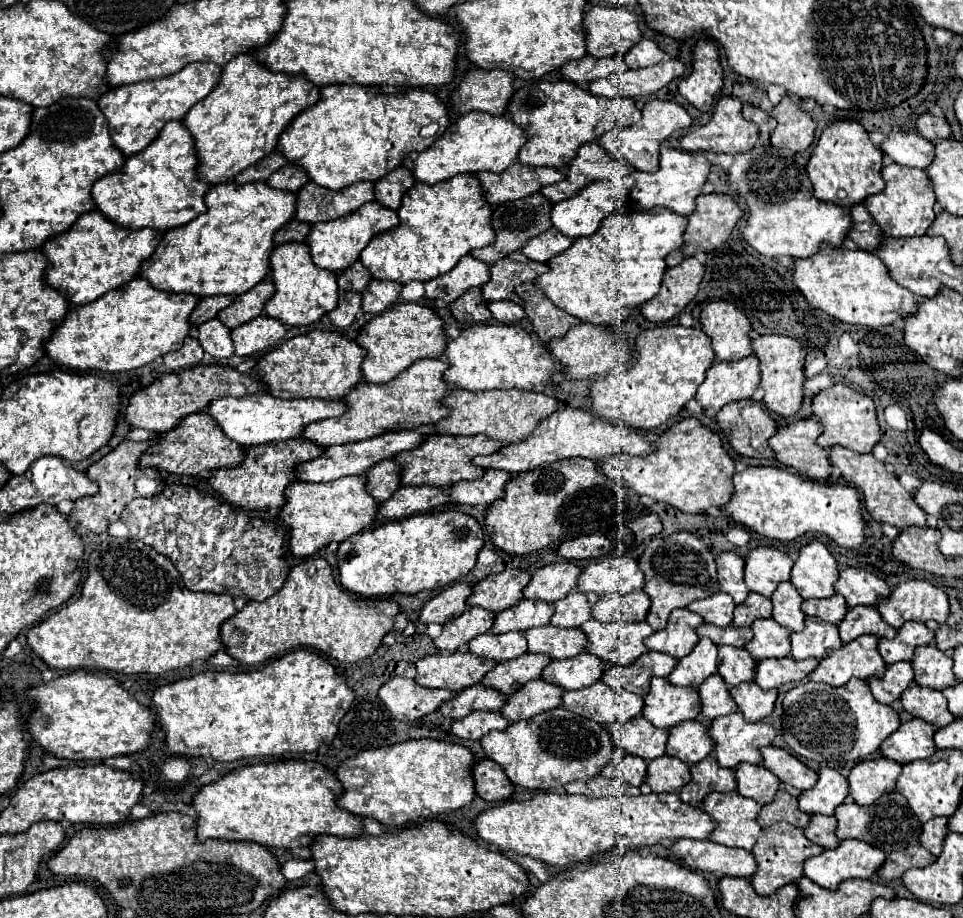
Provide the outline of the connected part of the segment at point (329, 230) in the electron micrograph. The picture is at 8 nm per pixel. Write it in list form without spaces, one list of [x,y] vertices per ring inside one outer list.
[[[370,202],[368,206],[360,206],[360,210],[356,210],[356,214],[350,214],[348,218],[338,218],[336,222],[314,224],[306,244],[310,246],[310,254],[312,254],[312,260],[316,262],[316,266],[330,270],[330,272],[342,272],[360,258],[360,252],[366,248],[366,244],[374,236],[388,232],[388,230],[396,228],[398,224],[400,224],[400,218],[394,210],[386,210],[378,202]]]

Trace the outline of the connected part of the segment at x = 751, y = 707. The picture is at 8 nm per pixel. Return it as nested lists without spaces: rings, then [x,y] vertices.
[[[756,682],[730,688],[730,694],[748,722],[768,718],[774,712],[774,702],[778,698],[778,690],[762,690]]]

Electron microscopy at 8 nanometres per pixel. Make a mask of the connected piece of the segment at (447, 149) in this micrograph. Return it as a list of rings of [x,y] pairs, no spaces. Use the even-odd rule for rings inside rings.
[[[468,112],[448,126],[442,138],[438,138],[428,150],[408,154],[404,166],[412,176],[424,184],[438,184],[456,174],[476,174],[482,170],[502,172],[518,160],[520,148],[526,144],[526,132],[514,124],[508,116],[492,116],[486,112]]]

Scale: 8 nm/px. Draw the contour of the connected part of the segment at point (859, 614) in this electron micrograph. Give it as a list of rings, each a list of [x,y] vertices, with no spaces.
[[[856,606],[850,608],[844,622],[840,622],[840,638],[842,642],[852,642],[862,634],[874,634],[878,638],[894,638],[896,630],[888,626],[876,608],[872,606]]]

